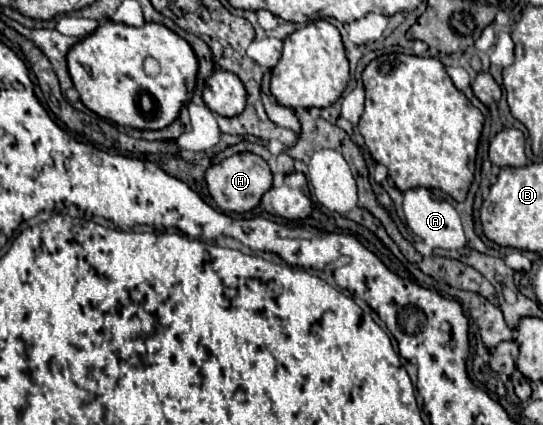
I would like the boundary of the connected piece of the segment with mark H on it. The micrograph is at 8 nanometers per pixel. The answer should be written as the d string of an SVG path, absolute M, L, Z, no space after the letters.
M234 154L230 158L226 158L220 164L214 164L208 172L206 172L206 182L208 182L208 190L214 198L214 202L220 206L222 212L250 212L252 208L256 208L264 196L264 192L268 192L268 188L272 188L272 172L268 168L268 164L256 156L256 154Z

